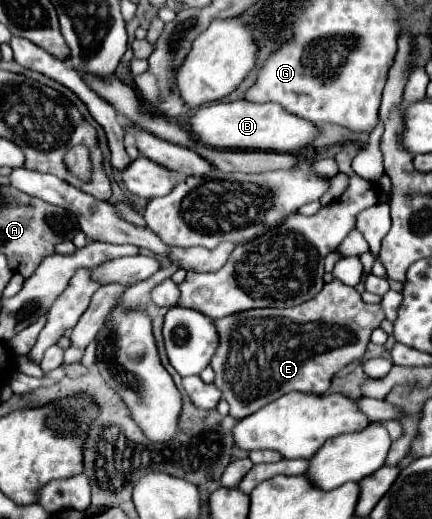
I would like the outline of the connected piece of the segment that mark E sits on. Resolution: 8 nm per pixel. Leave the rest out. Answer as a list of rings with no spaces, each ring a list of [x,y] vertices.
[[[334,279],[326,283],[324,289],[310,301],[290,307],[290,309],[248,309],[240,311],[222,319],[216,319],[216,331],[220,337],[218,349],[212,357],[212,369],[216,373],[214,385],[222,391],[222,397],[230,405],[230,415],[234,419],[244,419],[266,403],[272,403],[280,395],[290,391],[304,391],[304,393],[326,393],[330,381],[336,371],[342,371],[352,361],[358,361],[366,353],[366,345],[370,341],[370,333],[380,325],[384,319],[382,307],[366,305],[360,299],[360,293],[354,287],[346,287]]]

